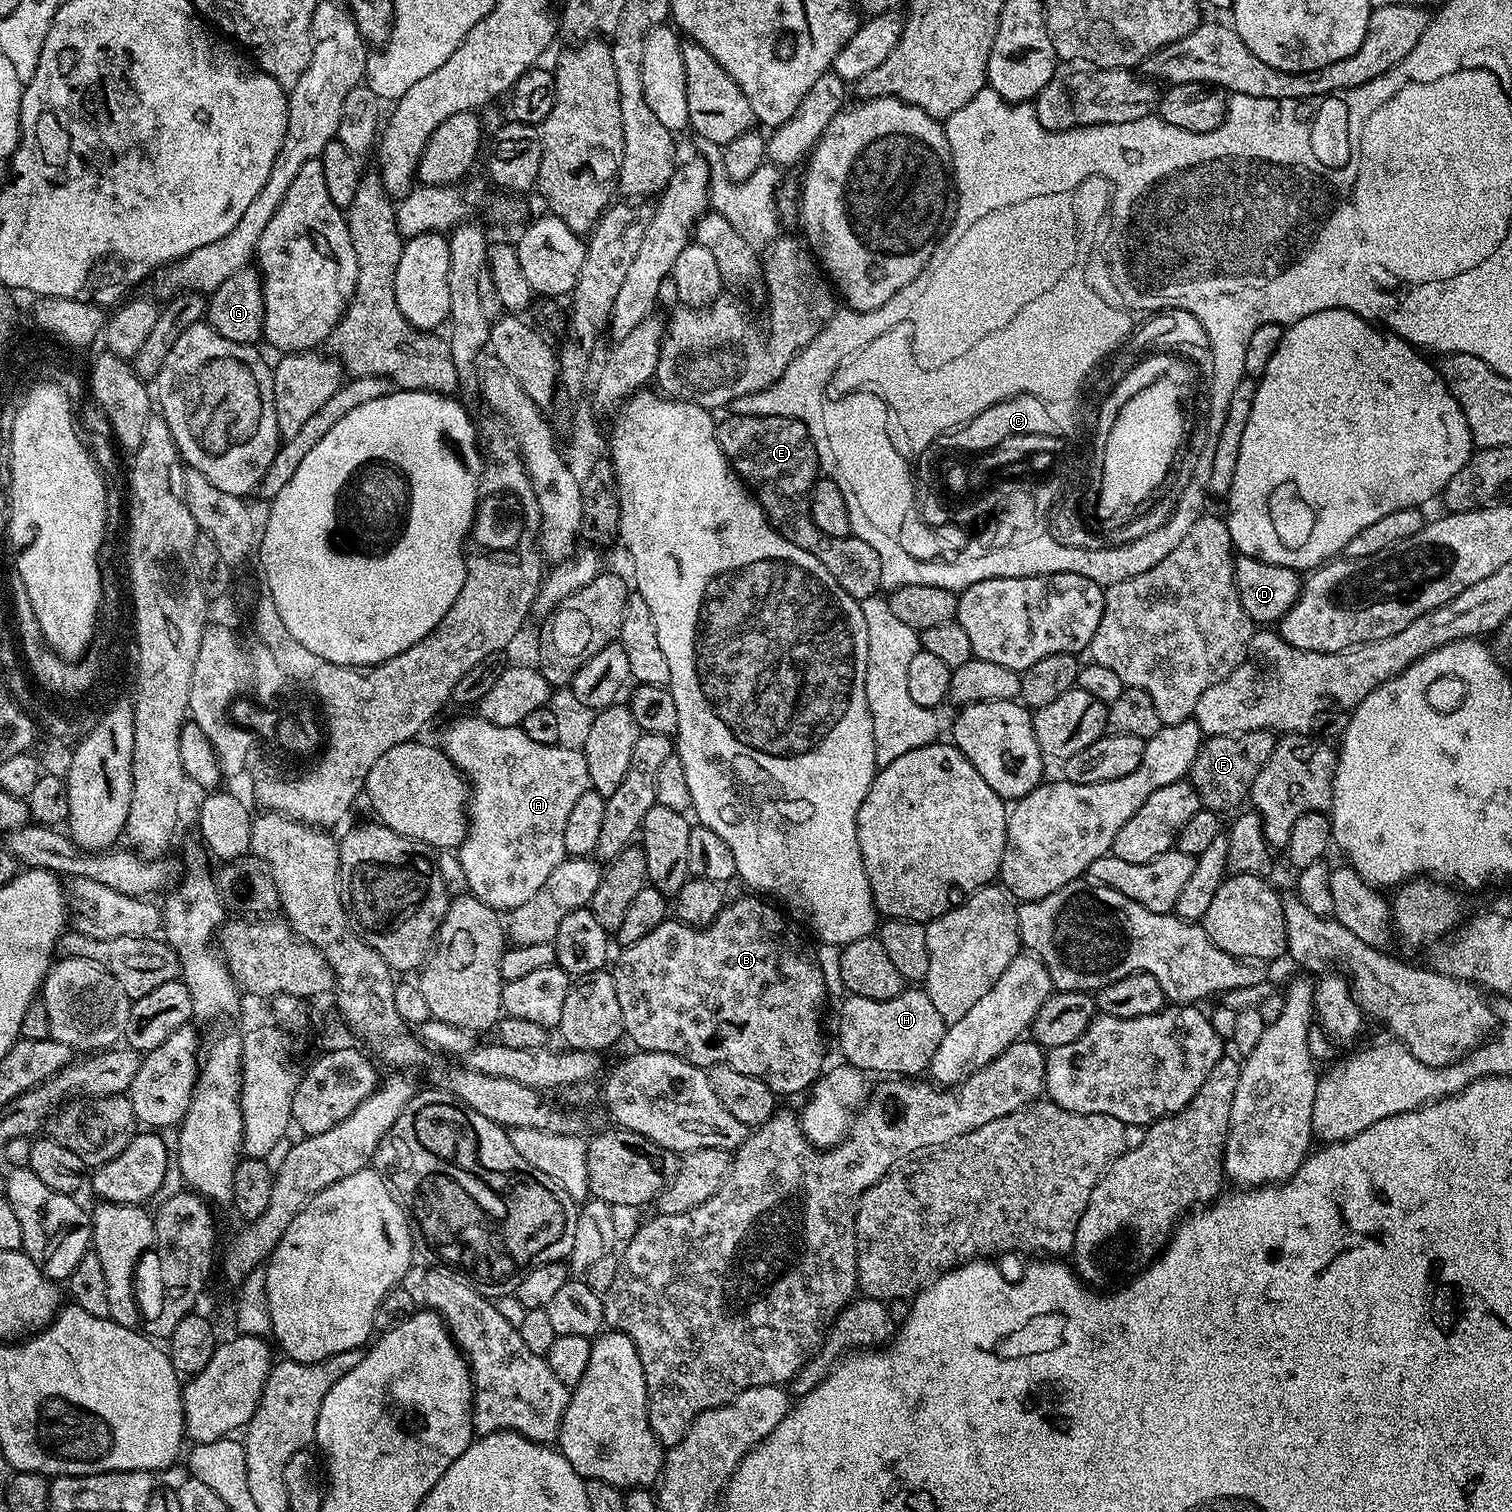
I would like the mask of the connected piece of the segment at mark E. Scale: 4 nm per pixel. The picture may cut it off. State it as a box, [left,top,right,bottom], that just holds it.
[716,416,882,601]

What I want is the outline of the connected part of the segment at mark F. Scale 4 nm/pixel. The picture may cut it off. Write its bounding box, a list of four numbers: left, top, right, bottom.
[1190,728,1277,814]

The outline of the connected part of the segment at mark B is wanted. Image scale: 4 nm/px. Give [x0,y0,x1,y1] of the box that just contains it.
[611,894,829,1097]

